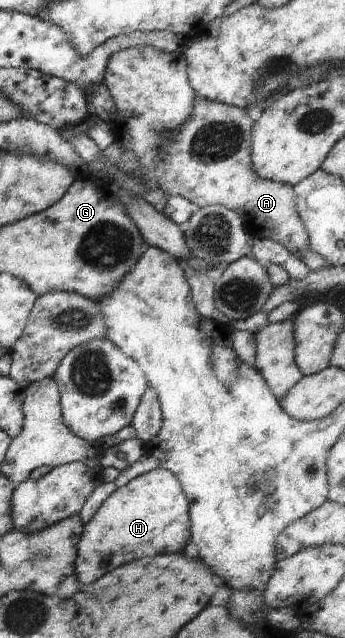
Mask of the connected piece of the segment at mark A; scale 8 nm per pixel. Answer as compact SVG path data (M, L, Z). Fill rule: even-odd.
M196 96L191 114L184 123L173 129L167 136L172 147L160 160L162 173L157 177L158 187L167 195L179 195L198 208L207 205L221 205L239 215L247 228L255 235L266 236L279 243L290 253L301 254L309 250L305 227L295 210L294 192L290 185L259 178L252 169L250 161L250 132L253 120L245 109L225 103L210 101Z

